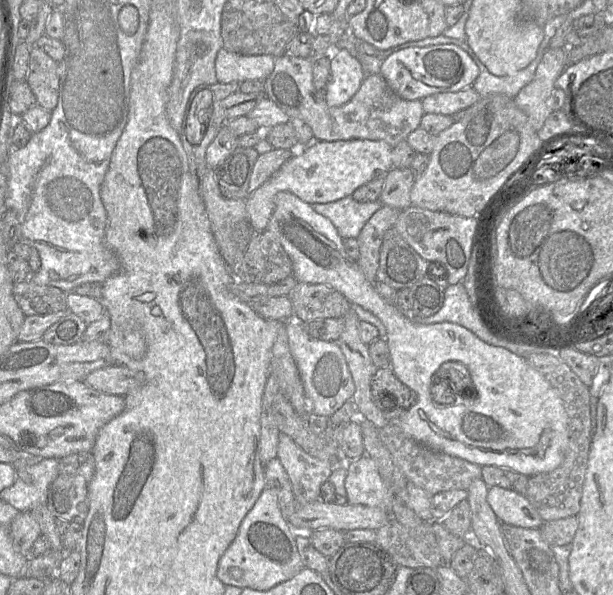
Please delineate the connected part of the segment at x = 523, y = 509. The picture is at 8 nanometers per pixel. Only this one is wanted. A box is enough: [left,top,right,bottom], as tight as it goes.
[487,486,544,529]

